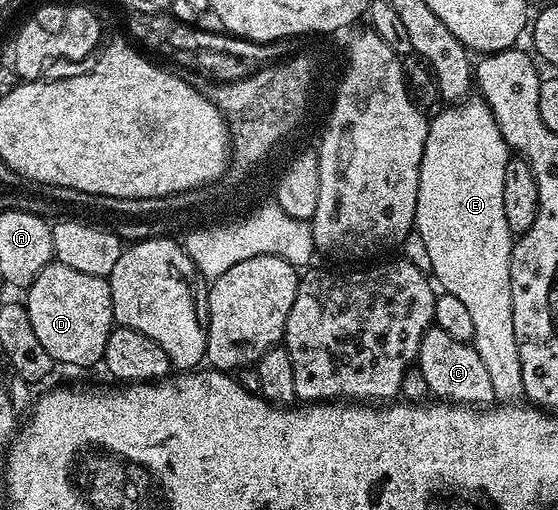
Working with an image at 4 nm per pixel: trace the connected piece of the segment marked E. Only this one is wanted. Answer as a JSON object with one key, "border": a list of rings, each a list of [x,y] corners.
{"border":[[[469,96],[456,104],[446,105],[444,108],[446,110],[441,110],[437,115],[432,115],[429,118],[429,131],[423,148],[423,160],[419,172],[417,207],[413,217],[415,231],[423,238],[428,255],[431,256],[431,268],[433,270],[431,274],[436,285],[444,293],[458,298],[467,307],[467,313],[470,314],[471,320],[475,324],[471,344],[479,352],[479,360],[483,360],[483,365],[487,367],[487,372],[491,375],[494,399],[501,404],[517,404],[522,401],[525,389],[523,388],[523,368],[519,364],[519,344],[515,344],[515,324],[511,312],[511,252],[513,251],[515,235],[507,228],[507,216],[503,212],[503,180],[507,176],[507,164],[511,157],[511,151],[508,144],[503,140],[503,132],[499,132],[499,124],[495,124],[495,116],[491,112],[491,108],[486,102],[482,102],[480,97]]]}

